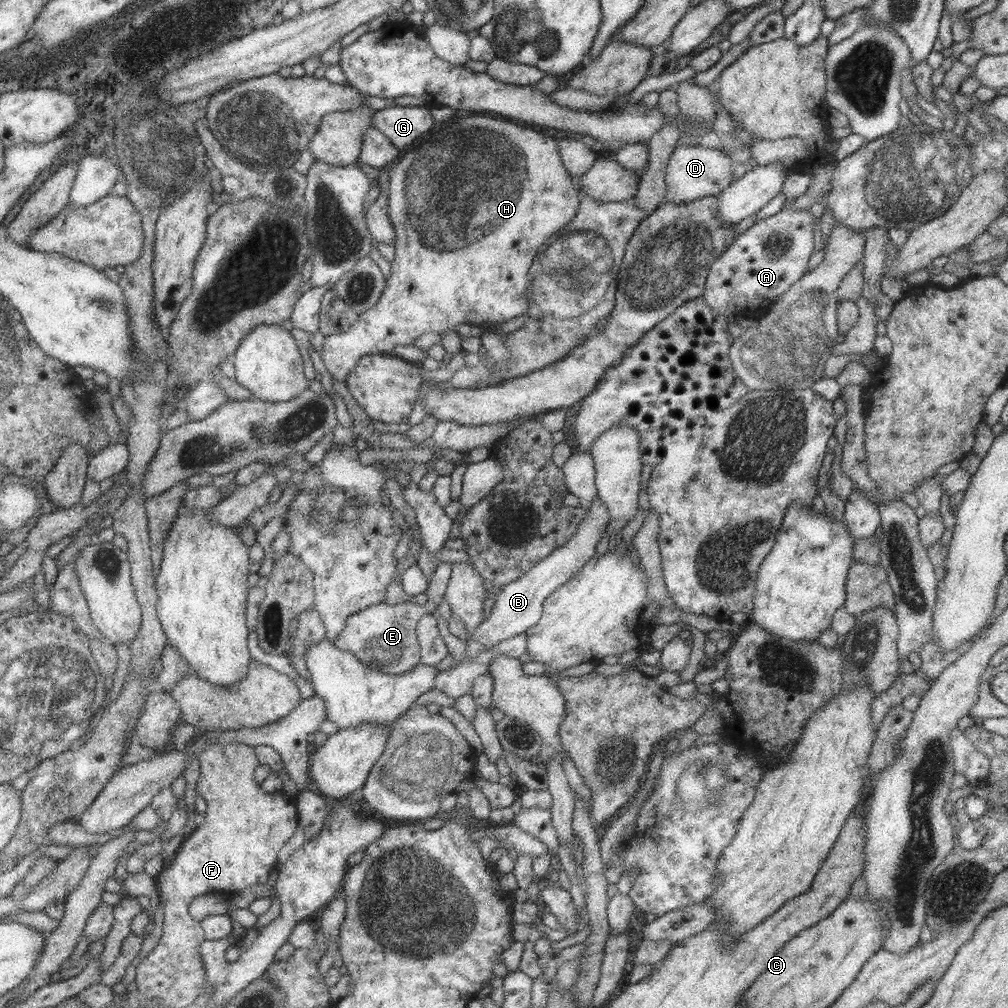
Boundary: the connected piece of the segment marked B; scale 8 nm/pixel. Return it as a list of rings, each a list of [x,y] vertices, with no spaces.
[[[595,498],[586,507],[586,517],[577,525],[576,531],[565,544],[552,550],[544,559],[539,560],[527,572],[521,573],[514,581],[505,583],[495,596],[495,602],[489,616],[477,625],[477,628],[465,641],[465,658],[470,659],[480,650],[507,640],[519,633],[524,633],[530,626],[537,624],[542,615],[542,602],[556,588],[577,574],[581,567],[595,554],[595,546],[602,536],[602,532],[610,521],[605,503]]]

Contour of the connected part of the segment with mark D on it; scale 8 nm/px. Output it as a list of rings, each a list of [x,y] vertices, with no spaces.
[[[679,145],[673,149],[664,170],[665,196],[659,205],[665,203],[684,203],[696,198],[709,195],[717,195],[727,188],[734,178],[731,158],[713,148],[705,148],[701,145]]]

